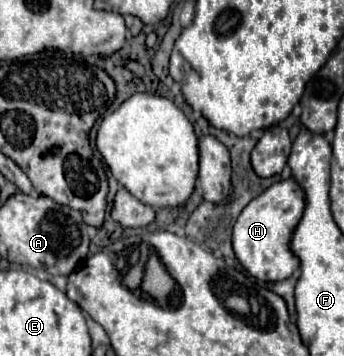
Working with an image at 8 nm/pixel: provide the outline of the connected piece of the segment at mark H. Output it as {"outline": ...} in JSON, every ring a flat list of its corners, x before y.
{"outline":[[293,179,279,181,255,197,237,217,233,225,233,251,245,271,265,283,287,279,299,267,297,257,289,249,289,241,295,225,305,209,305,195]]}

